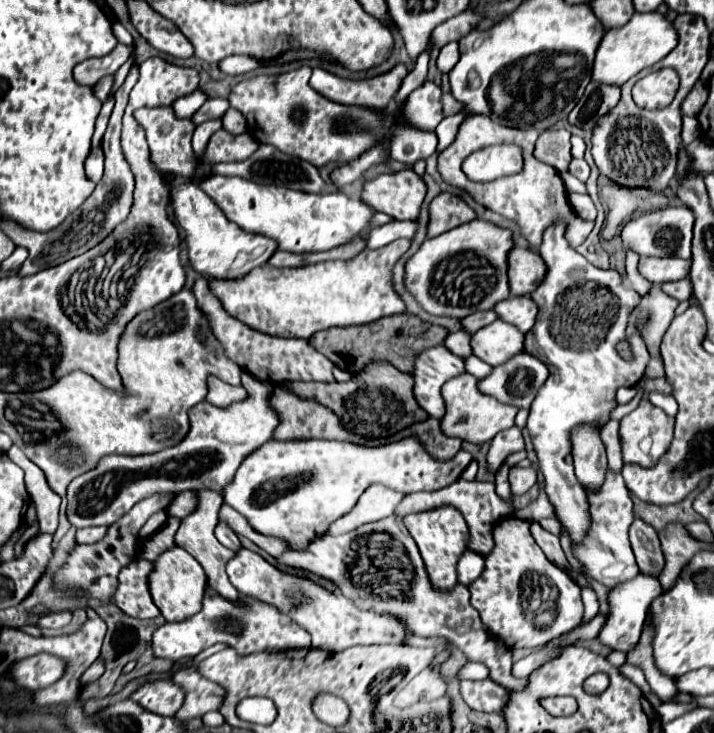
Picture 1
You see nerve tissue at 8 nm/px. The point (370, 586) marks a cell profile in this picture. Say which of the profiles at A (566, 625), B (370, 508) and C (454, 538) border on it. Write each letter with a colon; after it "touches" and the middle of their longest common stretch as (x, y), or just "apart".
A: touches (483, 623)
B: touches (359, 526)
C: touches (423, 562)

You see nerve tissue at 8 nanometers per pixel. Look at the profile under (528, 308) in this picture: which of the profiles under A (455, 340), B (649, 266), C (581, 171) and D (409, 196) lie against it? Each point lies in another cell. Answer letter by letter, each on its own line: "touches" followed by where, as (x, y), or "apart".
A: apart
B: apart
C: apart
D: apart

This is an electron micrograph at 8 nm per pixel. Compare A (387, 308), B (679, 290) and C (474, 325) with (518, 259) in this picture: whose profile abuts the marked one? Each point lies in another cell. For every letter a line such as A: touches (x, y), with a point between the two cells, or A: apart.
A: apart
B: apart
C: apart

